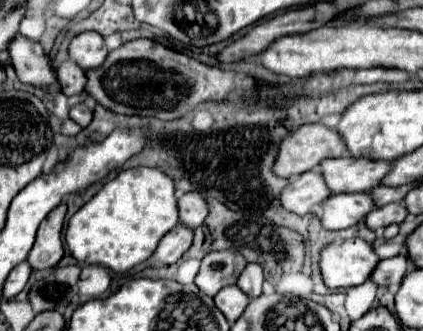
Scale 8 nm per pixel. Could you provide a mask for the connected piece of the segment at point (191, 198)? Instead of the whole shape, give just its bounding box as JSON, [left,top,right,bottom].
[178,191,208,229]

